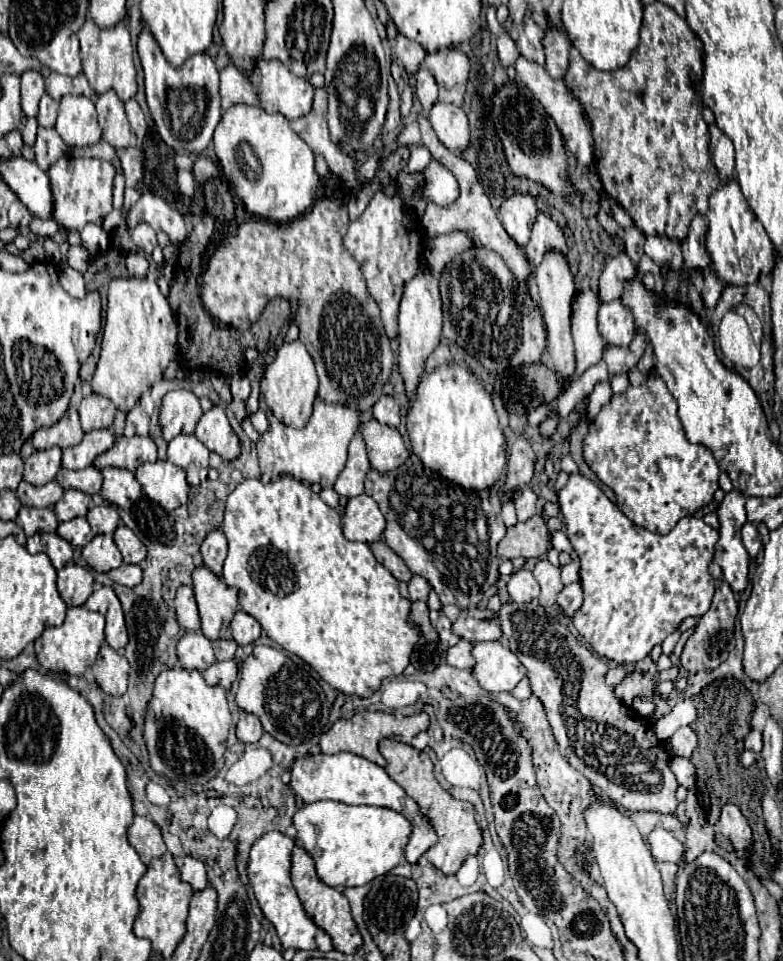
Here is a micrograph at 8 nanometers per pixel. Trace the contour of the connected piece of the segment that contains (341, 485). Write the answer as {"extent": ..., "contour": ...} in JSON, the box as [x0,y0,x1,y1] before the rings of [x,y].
{"extent":[335,433,369,497],"contour":[[[355,433],[355,437],[349,443],[349,457],[347,457],[347,465],[341,471],[341,475],[337,477],[335,483],[335,491],[341,497],[357,497],[363,493],[363,481],[365,475],[369,471],[369,461],[367,461],[367,451],[365,451],[365,441],[361,437],[361,433]]]}

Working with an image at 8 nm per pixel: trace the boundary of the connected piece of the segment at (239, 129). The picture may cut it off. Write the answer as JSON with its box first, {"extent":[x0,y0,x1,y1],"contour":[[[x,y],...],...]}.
{"extent":[213,105,319,223],"contour":[[[233,105],[223,113],[213,141],[221,169],[249,213],[285,223],[311,209],[319,189],[319,175],[313,167],[315,155],[283,115],[269,115],[261,107]]]}

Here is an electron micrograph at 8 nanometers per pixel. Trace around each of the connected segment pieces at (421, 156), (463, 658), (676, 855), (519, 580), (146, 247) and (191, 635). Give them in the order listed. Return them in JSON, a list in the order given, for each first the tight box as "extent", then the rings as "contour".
[{"extent":[407,145,431,173],"contour":[[[415,145],[409,157],[409,163],[407,163],[407,173],[423,173],[423,169],[427,169],[429,163],[431,163],[431,155],[427,147]]]},{"extent":[447,639,475,671],"contour":[[[461,639],[455,647],[447,649],[447,663],[457,667],[457,669],[469,669],[471,671],[475,667],[475,659],[471,657],[471,649],[473,649],[473,643]]]},{"extent":[645,829,685,863],"contour":[[[653,829],[645,837],[645,845],[653,851],[653,859],[661,863],[679,863],[685,855],[683,841],[665,829]]]},{"extent":[507,571,540,603],"contour":[[[515,571],[507,583],[507,591],[515,603],[529,603],[540,594],[540,587],[535,577],[527,571]]]},{"extent":[133,223,157,255],"contour":[[[139,223],[139,225],[135,227],[135,231],[133,231],[133,241],[135,241],[135,245],[137,245],[143,253],[151,255],[153,249],[157,247],[155,229],[151,229],[147,223]]]},{"extent":[177,631,215,671],"contour":[[[201,631],[185,633],[177,643],[177,657],[185,669],[205,671],[215,663],[215,653],[211,641]]]}]

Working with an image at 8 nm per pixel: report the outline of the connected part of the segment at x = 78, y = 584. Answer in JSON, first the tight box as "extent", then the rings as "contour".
{"extent":[57,563,95,607],"contour":[[[75,563],[65,565],[57,577],[59,595],[67,603],[67,607],[83,605],[93,593],[93,585],[95,585],[93,573]]]}

